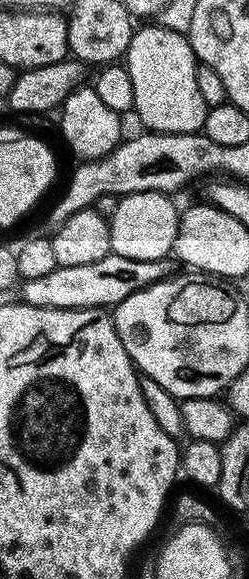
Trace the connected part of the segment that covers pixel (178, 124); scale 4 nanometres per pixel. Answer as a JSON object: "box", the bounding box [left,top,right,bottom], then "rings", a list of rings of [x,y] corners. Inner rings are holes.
{"box":[123,22,207,132],"rings":[[[157,22],[146,23],[149,24],[146,28],[138,27],[134,31],[129,50],[123,57],[131,74],[131,83],[135,85],[133,112],[150,132],[201,132],[205,127],[207,105],[195,83],[195,70],[199,61],[189,45],[189,37],[184,31],[176,32],[173,28],[153,23]]]}

